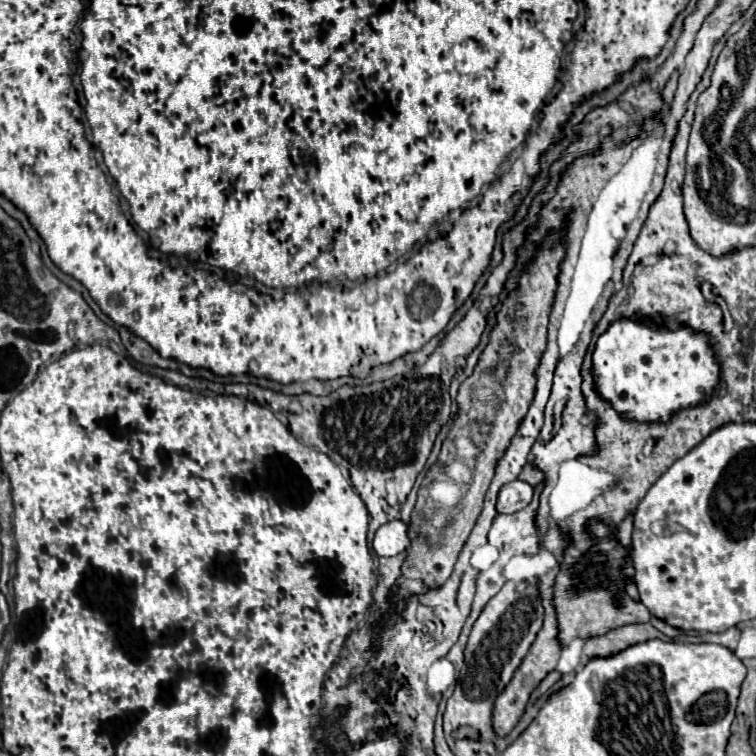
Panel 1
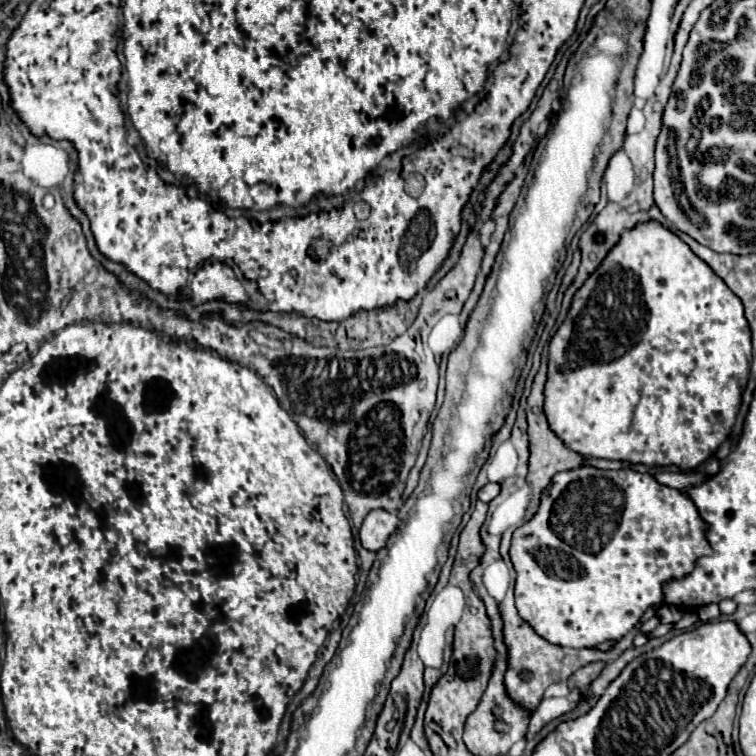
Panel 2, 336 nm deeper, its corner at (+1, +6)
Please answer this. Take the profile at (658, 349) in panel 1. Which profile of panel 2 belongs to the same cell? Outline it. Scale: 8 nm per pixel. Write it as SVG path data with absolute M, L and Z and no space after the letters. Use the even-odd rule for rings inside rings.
M645 222L625 232L599 270L577 290L567 320L549 344L545 414L551 430L585 458L695 468L727 438L751 368L751 332L739 298L667 226Z

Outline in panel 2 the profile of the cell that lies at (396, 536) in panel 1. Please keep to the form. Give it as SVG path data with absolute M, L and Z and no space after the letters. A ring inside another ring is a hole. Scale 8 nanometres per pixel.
M371 510L371 514L367 514L359 530L363 548L373 550L373 552L385 548L389 536L395 532L397 526L399 526L399 518L395 514L385 512L385 510Z

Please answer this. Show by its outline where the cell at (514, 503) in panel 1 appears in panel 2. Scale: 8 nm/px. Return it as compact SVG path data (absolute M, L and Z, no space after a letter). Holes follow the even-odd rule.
M489 482L487 486L483 486L483 488L479 490L479 500L483 500L483 502L491 502L499 492L501 492L501 486Z

